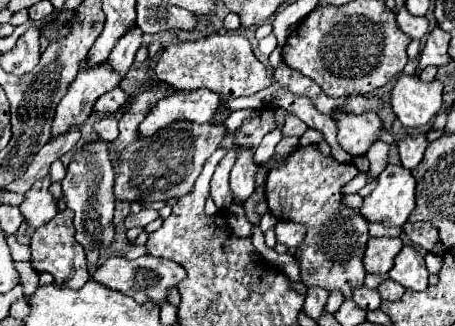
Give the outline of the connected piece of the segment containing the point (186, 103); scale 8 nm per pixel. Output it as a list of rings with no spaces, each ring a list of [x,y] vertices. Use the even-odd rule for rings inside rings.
[[[208,88],[172,92],[150,108],[138,126],[138,136],[154,136],[158,130],[168,128],[178,120],[190,120],[198,124],[208,122],[220,108],[220,102],[222,96]]]

